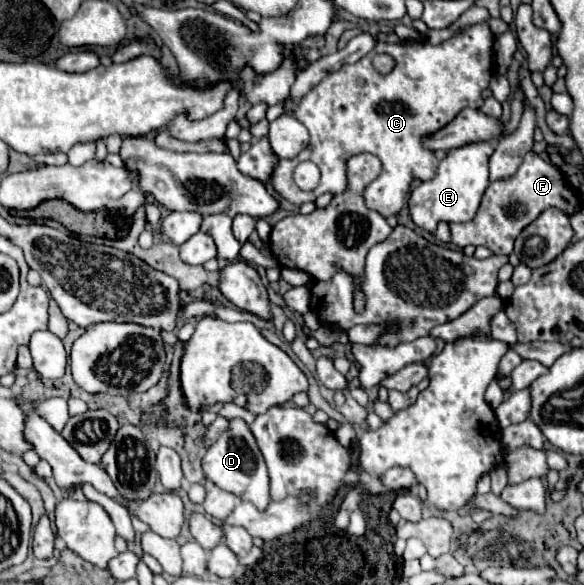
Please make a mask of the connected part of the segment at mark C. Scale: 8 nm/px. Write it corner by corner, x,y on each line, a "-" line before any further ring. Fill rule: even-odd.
482,23
468,27
464,33
458,33
456,37
452,37
440,45
430,45
426,41
416,41
412,45
378,41
378,45
368,55
364,55
358,63
344,65
340,71
334,71
328,77
324,77
306,97
302,97
302,101
296,107
298,121
306,121
306,129
310,133
310,143
294,159
278,159
278,165
274,167
274,173
270,177
274,191
282,199
286,199
298,207
302,203
314,201
322,193
332,193
332,195
342,193
346,187
346,159
352,155
358,155
358,153
372,153
382,161
382,173
364,189
364,201
370,209
378,211
384,219
388,219
390,215
396,215
408,197
410,183
414,179
428,181
436,175
440,161
434,151
430,151
422,145
424,137
430,137
432,133
440,131
462,109
466,109
466,107
480,109
480,105
484,103
480,93
490,85
490,79
494,77
492,45
494,45
494,35
-
380,53
394,57
396,63
390,73
378,73
374,69
372,59
-
300,161
316,163
322,173
320,185
310,193
302,191
292,179
292,173

